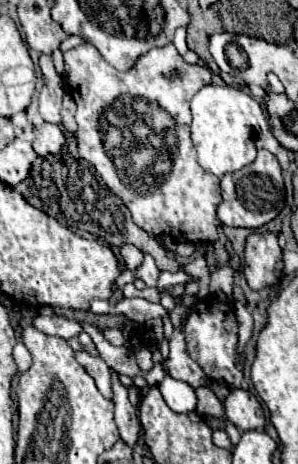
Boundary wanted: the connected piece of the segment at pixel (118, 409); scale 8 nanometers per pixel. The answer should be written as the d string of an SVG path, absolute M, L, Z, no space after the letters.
M111 370L111 376L113 376L113 390L115 390L113 404L115 404L115 420L119 426L119 434L127 446L135 448L139 444L139 436L141 436L141 424L137 418L137 410L129 404L127 390L119 384L117 374L113 370Z

